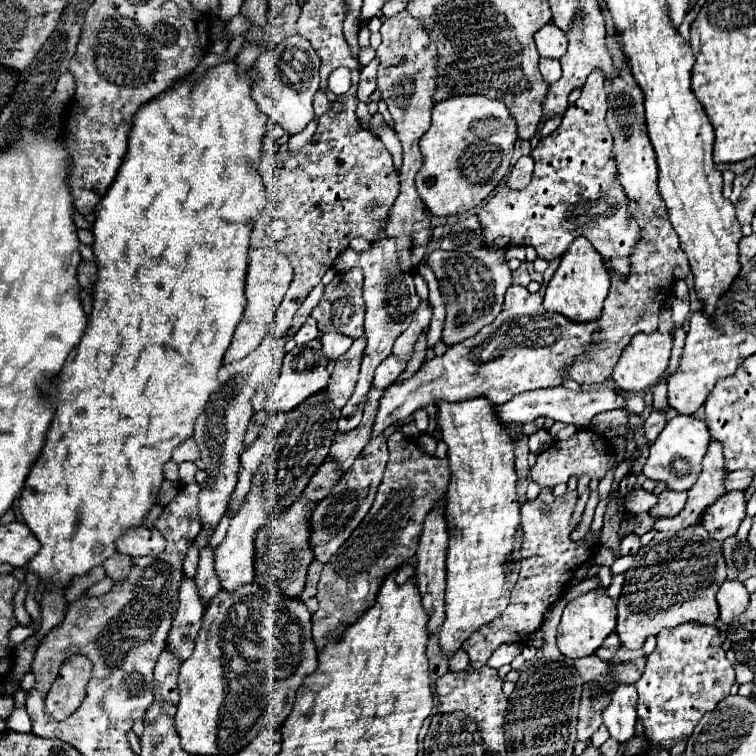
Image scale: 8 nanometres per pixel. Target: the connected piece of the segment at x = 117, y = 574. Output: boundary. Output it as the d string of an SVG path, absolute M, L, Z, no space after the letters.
M113 553L105 563L103 563L107 575L113 579L113 581L121 581L129 575L129 569L131 569L131 557L123 555L123 553Z

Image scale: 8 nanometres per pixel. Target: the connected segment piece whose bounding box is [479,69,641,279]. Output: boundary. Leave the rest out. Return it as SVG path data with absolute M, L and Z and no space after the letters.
M597 69L587 77L583 85L581 97L575 105L565 111L563 123L553 131L549 137L541 139L539 145L533 149L535 157L535 173L527 189L511 191L503 187L497 195L489 197L489 201L479 209L479 219L483 219L483 237L487 239L489 247L515 247L515 245L531 245L535 247L541 259L553 261L561 257L569 245L577 237L585 237L593 243L593 247L603 255L603 263L609 273L627 279L631 275L631 261L629 255L641 239L641 229L635 219L629 217L627 205L629 199L617 181L617 167L613 157L613 135L607 127L606 115L608 110L607 97L603 89L603 71Z

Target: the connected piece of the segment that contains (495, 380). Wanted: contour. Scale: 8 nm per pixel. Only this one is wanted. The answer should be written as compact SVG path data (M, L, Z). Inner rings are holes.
M511 285L497 319L483 327L475 337L447 349L443 357L431 359L411 379L391 383L379 403L373 435L383 433L391 423L413 415L423 405L437 401L463 401L471 397L487 397L497 405L511 401L517 393L533 389L559 387L565 379L565 369L575 357L593 349L593 335L599 323L571 323L559 313L543 309L543 297L529 293L521 285Z

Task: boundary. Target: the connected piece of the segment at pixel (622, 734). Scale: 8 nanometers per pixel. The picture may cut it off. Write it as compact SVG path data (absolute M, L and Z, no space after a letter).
M621 683L613 689L613 701L603 711L603 723L609 727L609 733L617 741L629 741L635 735L637 721L637 691L633 685Z

